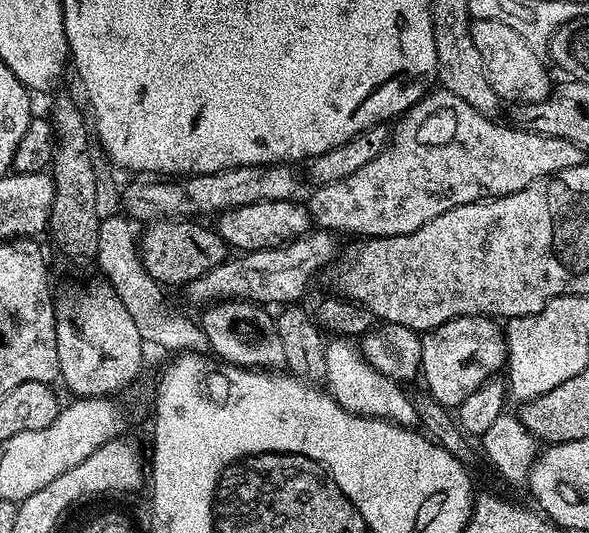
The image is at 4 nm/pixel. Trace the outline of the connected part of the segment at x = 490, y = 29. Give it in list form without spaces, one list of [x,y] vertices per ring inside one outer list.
[[[473,20],[472,34],[474,35],[474,47],[478,47],[478,56],[482,58],[482,71],[486,75],[486,79],[490,79],[490,87],[503,102],[534,103],[541,102],[549,96],[554,86],[553,79],[548,78],[549,66],[546,61],[546,66],[544,66],[544,61],[540,58],[541,54],[538,50],[526,43],[526,39],[514,31],[513,27],[500,22]]]

